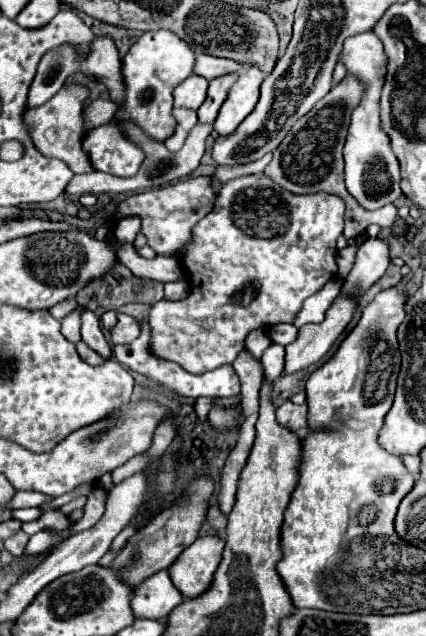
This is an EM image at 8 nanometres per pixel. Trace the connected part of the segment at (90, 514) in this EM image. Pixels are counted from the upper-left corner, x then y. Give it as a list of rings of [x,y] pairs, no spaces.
[[[96,487],[90,495],[88,495],[88,503],[84,507],[84,517],[72,527],[72,533],[70,535],[76,535],[84,529],[90,529],[96,525],[96,521],[102,517],[104,513],[104,501],[106,501],[106,495],[108,491],[104,491],[102,487]]]

